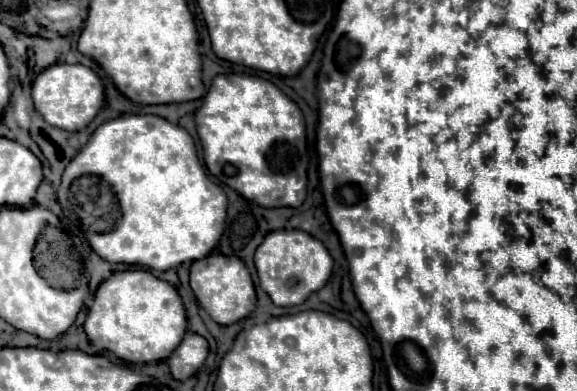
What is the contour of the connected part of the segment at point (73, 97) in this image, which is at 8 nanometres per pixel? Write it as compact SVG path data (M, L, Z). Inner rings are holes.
M52 64L48 66L32 86L32 98L36 110L42 114L42 118L56 128L78 132L86 128L94 116L98 114L102 102L104 102L104 88L98 78L98 74L82 64Z

